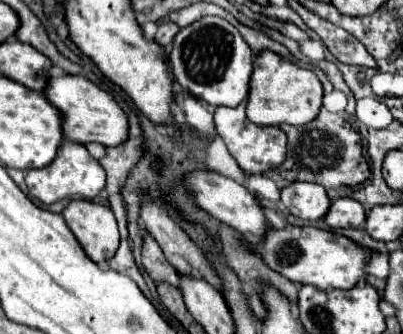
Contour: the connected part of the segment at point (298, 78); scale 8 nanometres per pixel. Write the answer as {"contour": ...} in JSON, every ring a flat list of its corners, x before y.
{"contour":[[261,51,255,55,247,97,247,117,255,125,305,125,317,117,321,97,323,87,311,69,303,69,291,61,285,61,273,51]]}

